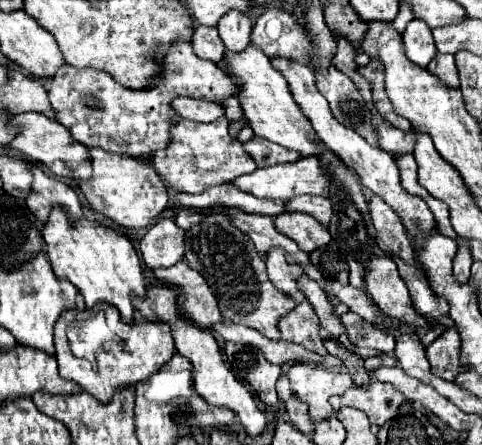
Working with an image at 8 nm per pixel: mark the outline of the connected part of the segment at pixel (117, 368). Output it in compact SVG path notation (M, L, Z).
M98 303L91 309L76 309L61 314L55 326L55 358L59 362L59 374L65 380L77 382L85 392L93 394L101 402L109 402L117 388L133 388L135 382L149 378L157 372L171 356L175 354L175 344L171 338L171 330L161 322L121 322L117 308L106 303Z

